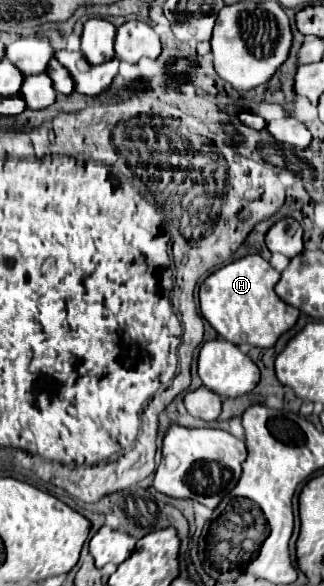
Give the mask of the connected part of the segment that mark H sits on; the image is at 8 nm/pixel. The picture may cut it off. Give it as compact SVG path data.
M258 254L244 256L214 274L200 286L200 310L210 326L228 342L242 344L244 338L258 348L272 348L298 320L298 308L286 304L274 292L280 274Z

